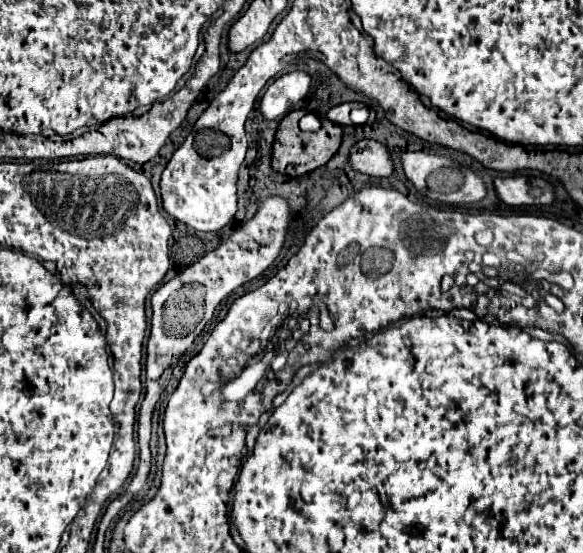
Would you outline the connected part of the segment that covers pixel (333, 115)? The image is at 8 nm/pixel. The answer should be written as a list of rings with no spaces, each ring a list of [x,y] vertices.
[[[341,103],[341,105],[335,105],[327,111],[327,119],[337,123],[337,125],[351,125],[351,119],[349,119],[349,113],[353,109],[353,103]]]

